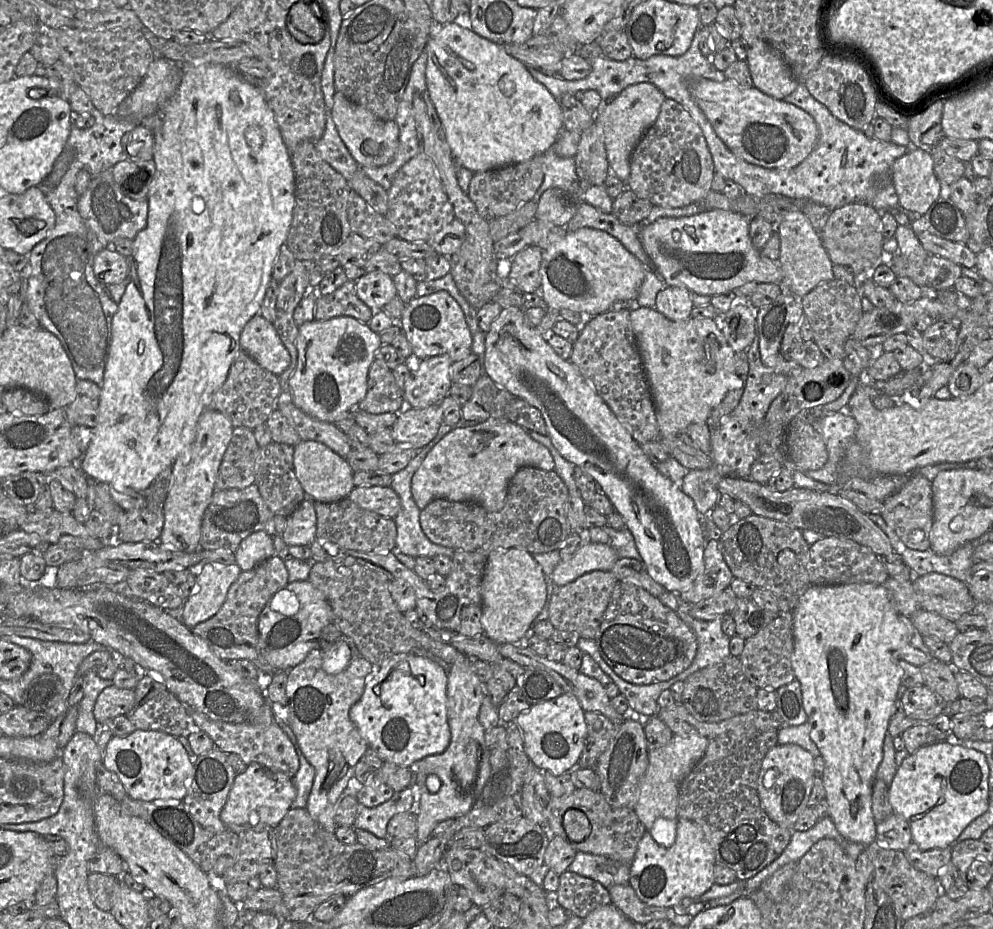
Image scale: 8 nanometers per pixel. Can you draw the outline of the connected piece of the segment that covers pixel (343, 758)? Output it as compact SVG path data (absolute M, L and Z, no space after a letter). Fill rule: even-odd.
M312 649L302 662L288 670L286 695L290 725L301 751L315 770L306 810L326 831L334 833L337 805L349 786L356 782L355 766L368 748L366 740L351 721L349 712L361 698L374 665L359 656L341 672L329 674L322 668L322 652Z

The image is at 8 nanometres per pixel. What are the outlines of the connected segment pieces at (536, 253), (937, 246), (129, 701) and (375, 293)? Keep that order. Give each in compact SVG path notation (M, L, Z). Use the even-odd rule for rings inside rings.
M529 246L512 258L509 278L518 291L535 293L541 288L541 263L542 250L537 246Z
M928 232L916 234L918 241L929 255L946 258L951 262L969 269L976 265L976 254L966 244L951 242Z
M113 684L112 686L106 687L98 695L93 714L98 723L103 723L118 715L127 715L135 707L134 690L119 688Z
M382 272L366 273L356 280L355 285L358 298L373 312L383 309L397 296L393 277Z

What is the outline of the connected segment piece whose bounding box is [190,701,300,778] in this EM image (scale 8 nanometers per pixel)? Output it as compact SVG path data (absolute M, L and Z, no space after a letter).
M268 701L257 713L242 723L214 720L197 710L193 710L190 715L199 729L214 741L217 748L226 754L237 754L246 765L258 763L270 770L283 772L291 778L298 771L300 763L295 748L276 723L271 704Z

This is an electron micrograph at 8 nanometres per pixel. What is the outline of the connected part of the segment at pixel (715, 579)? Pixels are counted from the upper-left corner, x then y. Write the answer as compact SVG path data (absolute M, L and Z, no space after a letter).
M708 540L704 550L704 569L692 586L677 593L684 603L695 605L723 592L734 579L722 552L719 541Z

